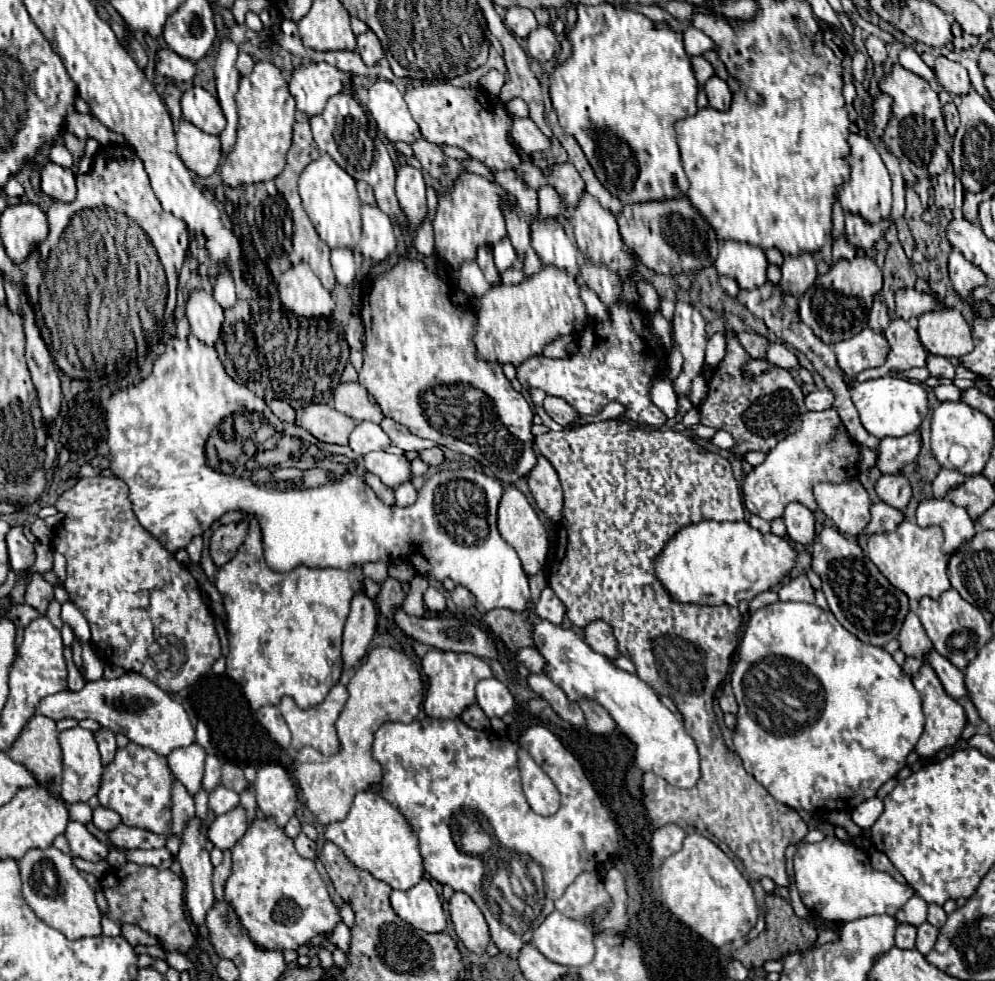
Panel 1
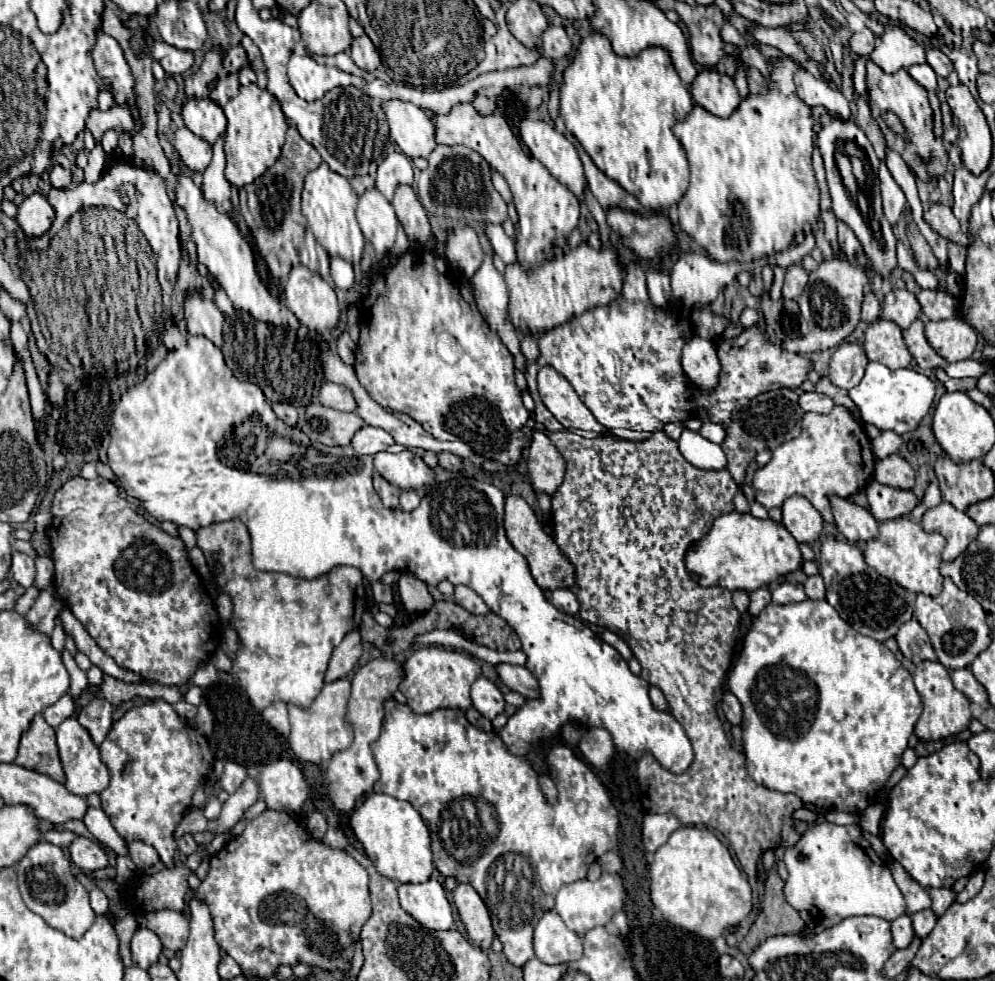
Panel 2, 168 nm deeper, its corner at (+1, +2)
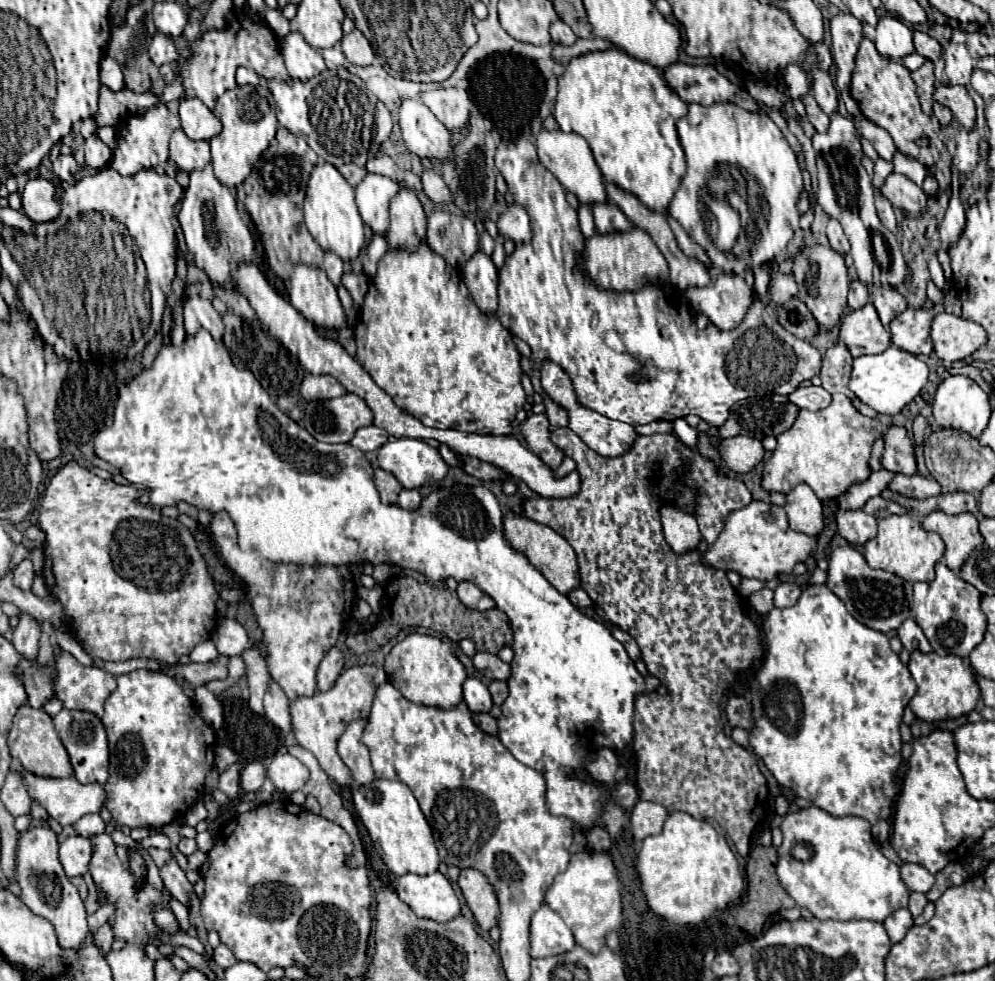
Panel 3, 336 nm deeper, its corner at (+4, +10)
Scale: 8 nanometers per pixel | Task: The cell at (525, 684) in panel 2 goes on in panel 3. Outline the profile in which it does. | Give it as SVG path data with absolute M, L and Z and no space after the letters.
M479 651L479 653L475 653L473 663L481 671L481 675L485 675L487 679L497 679L497 681L507 681L509 679L509 663L501 661L493 653Z

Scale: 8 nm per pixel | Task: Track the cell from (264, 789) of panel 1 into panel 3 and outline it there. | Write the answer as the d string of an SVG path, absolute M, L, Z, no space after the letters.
M278 751L271 765L267 767L267 777L271 779L271 783L279 793L291 795L307 783L309 771L303 767L303 763L297 757Z

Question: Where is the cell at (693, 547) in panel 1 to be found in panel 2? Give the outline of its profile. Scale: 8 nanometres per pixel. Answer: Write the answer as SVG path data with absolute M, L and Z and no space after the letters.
M726 513L718 517L700 541L696 541L694 549L686 551L686 567L688 573L702 587L726 587L730 591L744 589L756 591L758 587L770 585L786 573L796 571L802 565L802 555L798 549L798 541L788 533L788 529L780 521L756 519L750 513Z

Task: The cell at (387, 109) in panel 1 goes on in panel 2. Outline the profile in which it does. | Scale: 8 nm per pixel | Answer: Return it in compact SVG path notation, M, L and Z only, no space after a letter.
M386 101L384 113L390 123L390 139L408 157L428 157L436 147L434 123L426 111L408 101Z

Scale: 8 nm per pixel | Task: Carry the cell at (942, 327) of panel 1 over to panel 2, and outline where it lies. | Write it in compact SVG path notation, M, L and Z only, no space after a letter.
M958 317L946 321L928 321L926 339L934 347L934 351L948 363L970 359L978 345L976 331Z

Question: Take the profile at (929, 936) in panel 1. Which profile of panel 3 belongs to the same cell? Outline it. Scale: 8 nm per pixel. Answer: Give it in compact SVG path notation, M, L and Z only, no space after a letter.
M911 893L911 897L909 897L909 911L911 911L911 915L913 917L917 917L917 915L921 915L923 913L923 909L925 909L925 905L927 905L929 901L927 901L927 897L923 895L923 893Z

